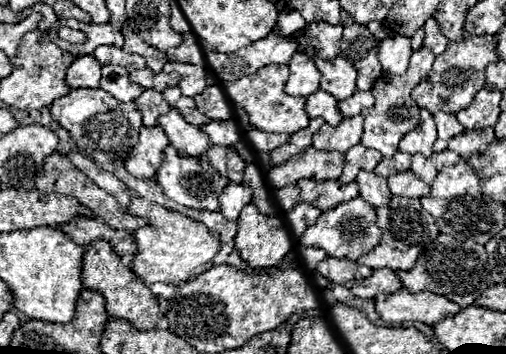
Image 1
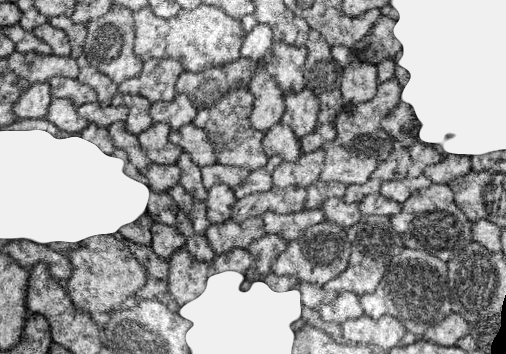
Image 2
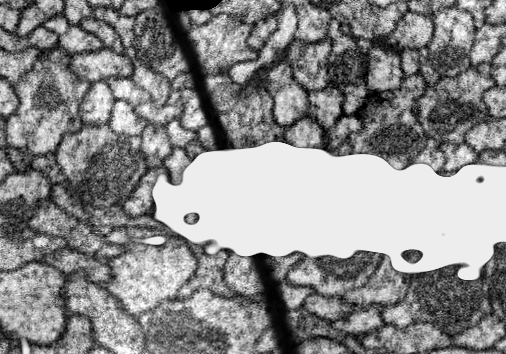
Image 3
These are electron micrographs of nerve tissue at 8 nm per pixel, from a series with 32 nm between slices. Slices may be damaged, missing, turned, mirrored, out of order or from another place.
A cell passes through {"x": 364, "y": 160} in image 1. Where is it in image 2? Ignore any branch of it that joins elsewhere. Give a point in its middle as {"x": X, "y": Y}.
{"x": 323, "y": 189}

